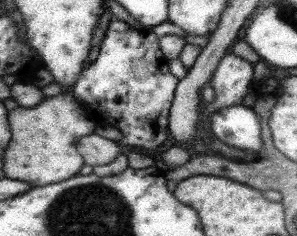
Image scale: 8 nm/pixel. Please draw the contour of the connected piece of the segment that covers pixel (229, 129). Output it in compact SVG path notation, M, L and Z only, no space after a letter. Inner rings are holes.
M230 105L211 112L208 117L210 132L227 146L258 153L261 144L260 122L251 108Z

